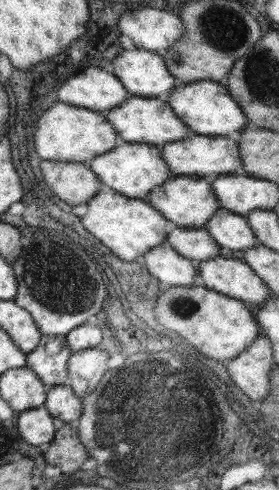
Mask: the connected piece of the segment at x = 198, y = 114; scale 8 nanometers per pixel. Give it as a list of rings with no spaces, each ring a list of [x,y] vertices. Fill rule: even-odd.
[[[197,80],[177,86],[169,92],[167,105],[177,115],[181,123],[190,127],[190,132],[204,136],[233,136],[241,132],[249,123],[243,115],[239,105],[231,99],[223,82],[216,83],[211,80]]]

